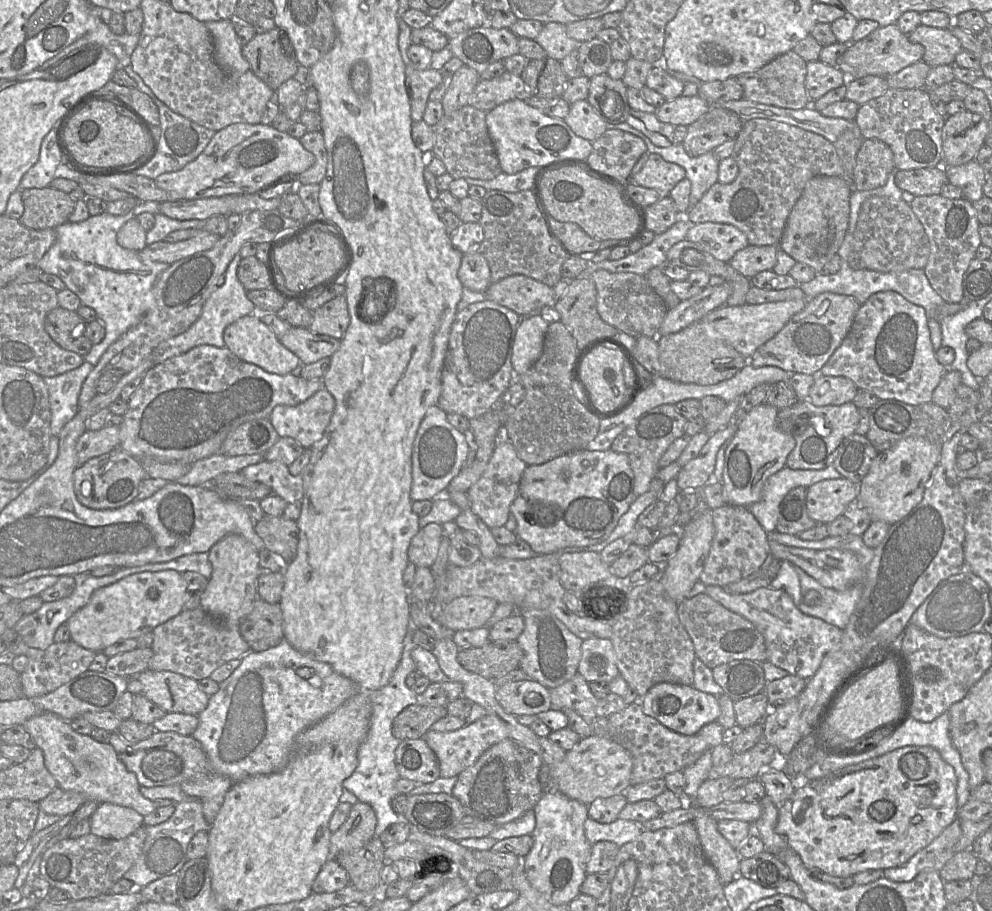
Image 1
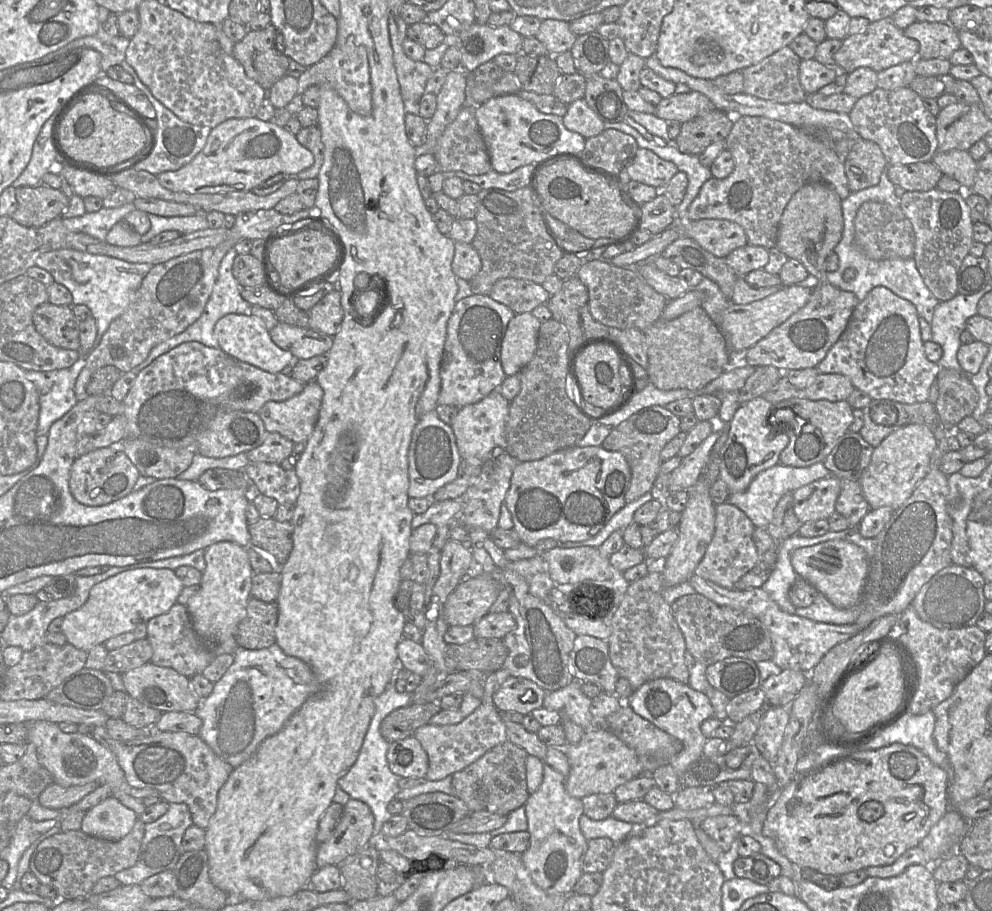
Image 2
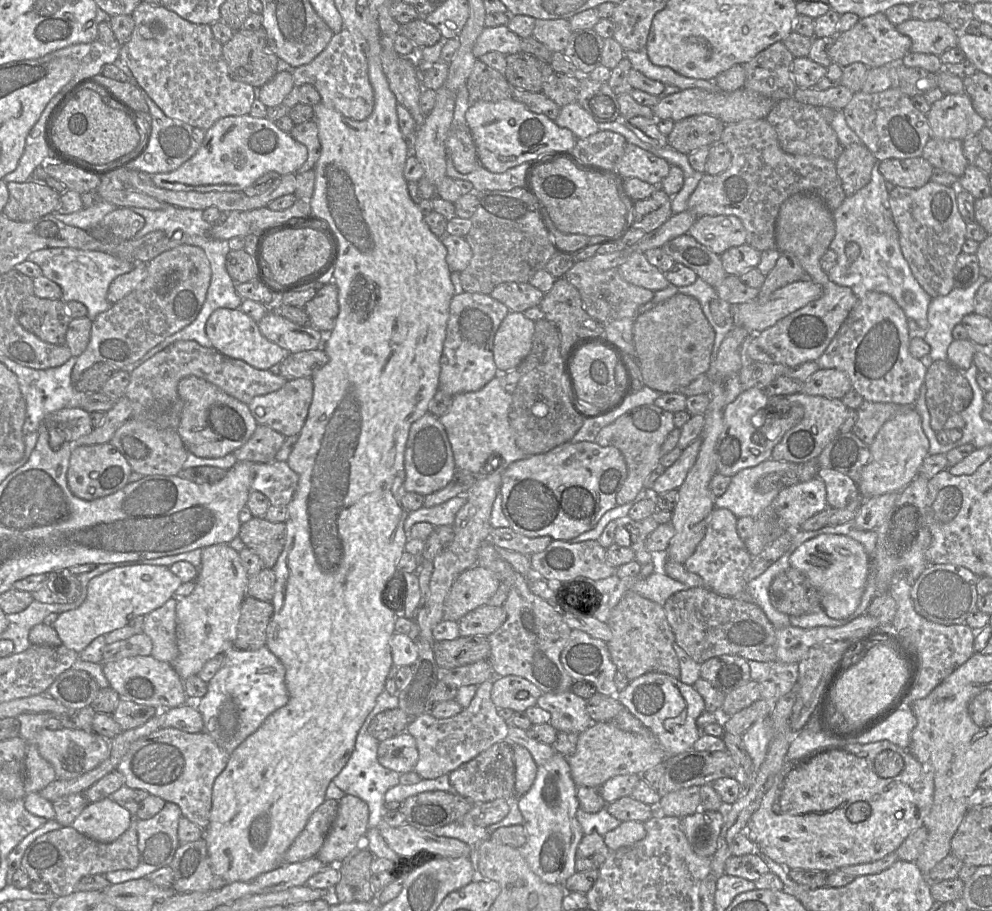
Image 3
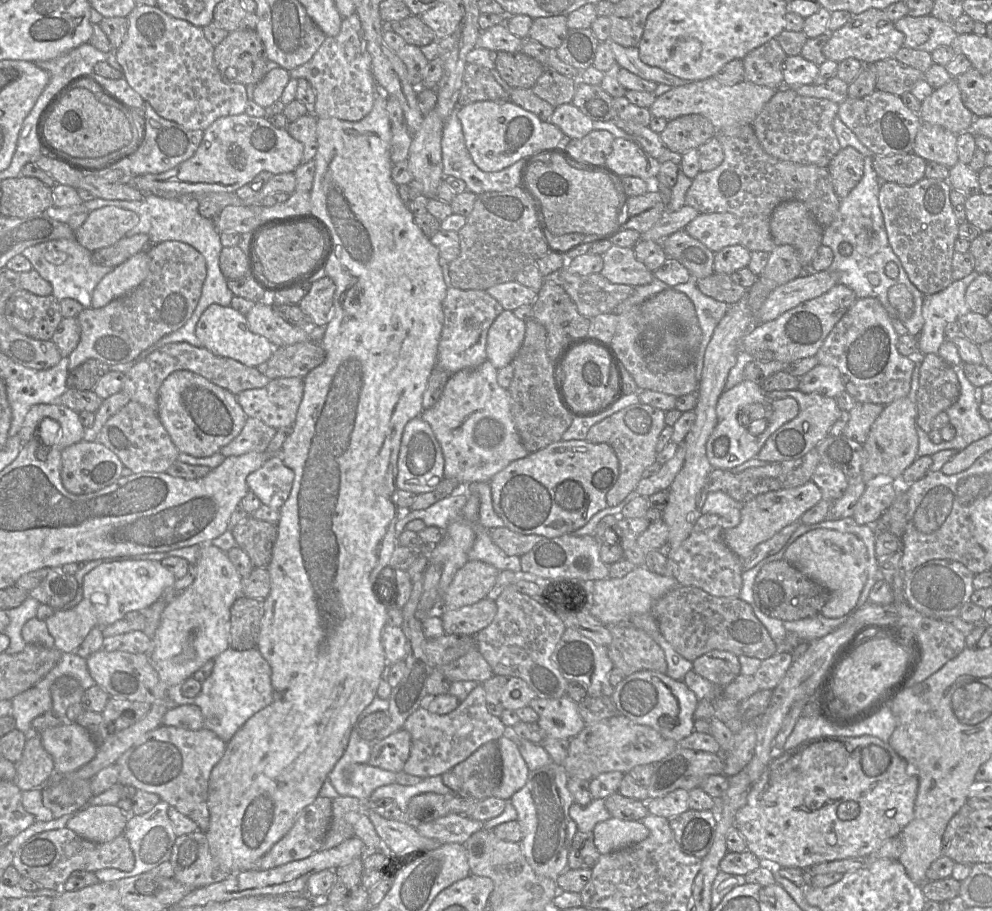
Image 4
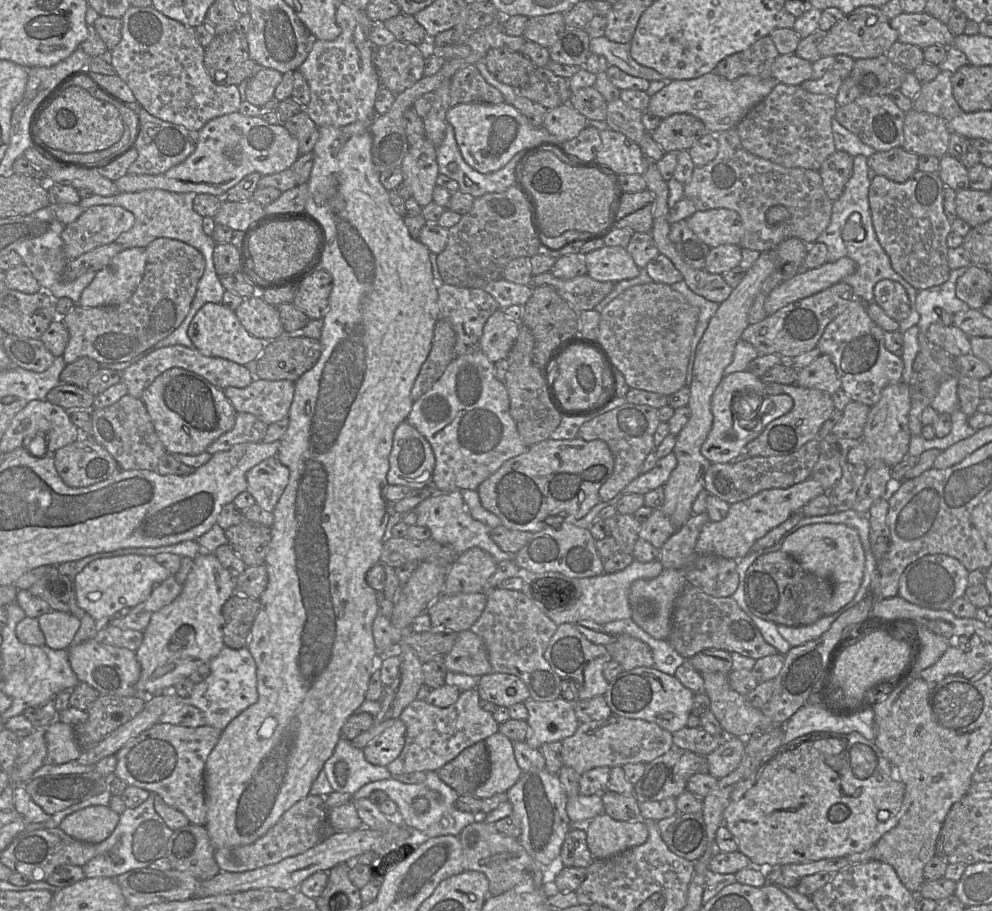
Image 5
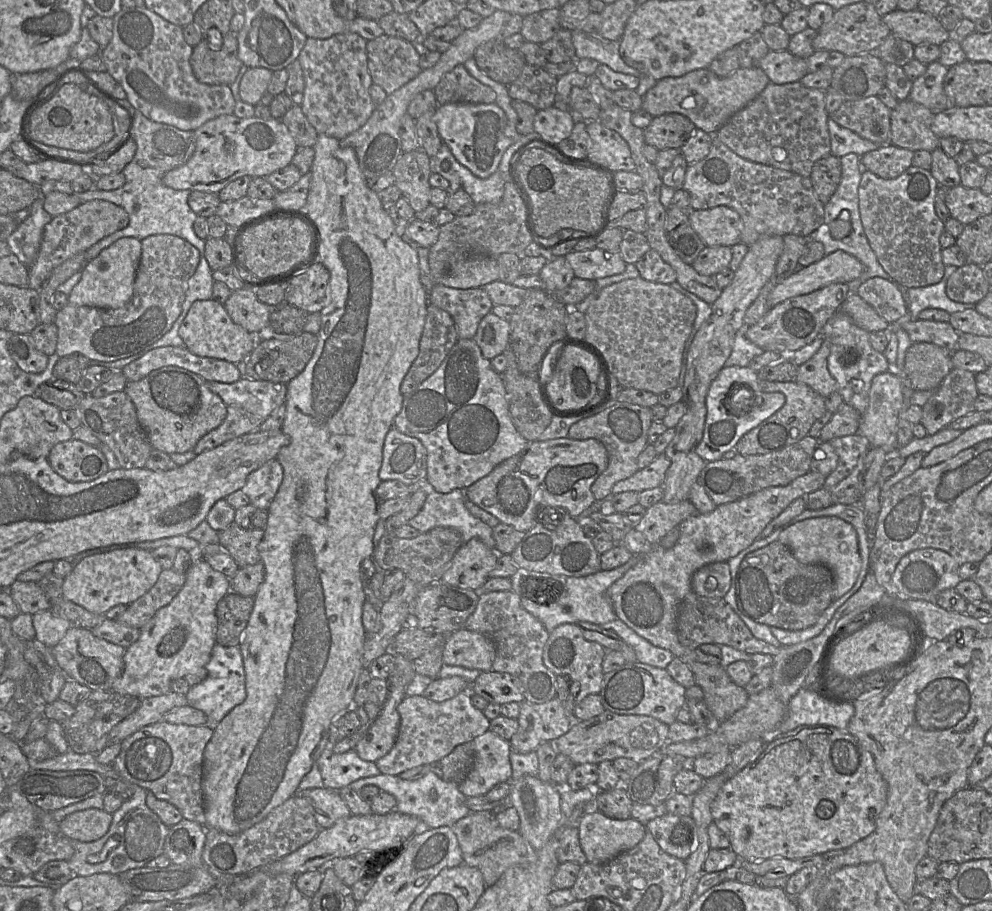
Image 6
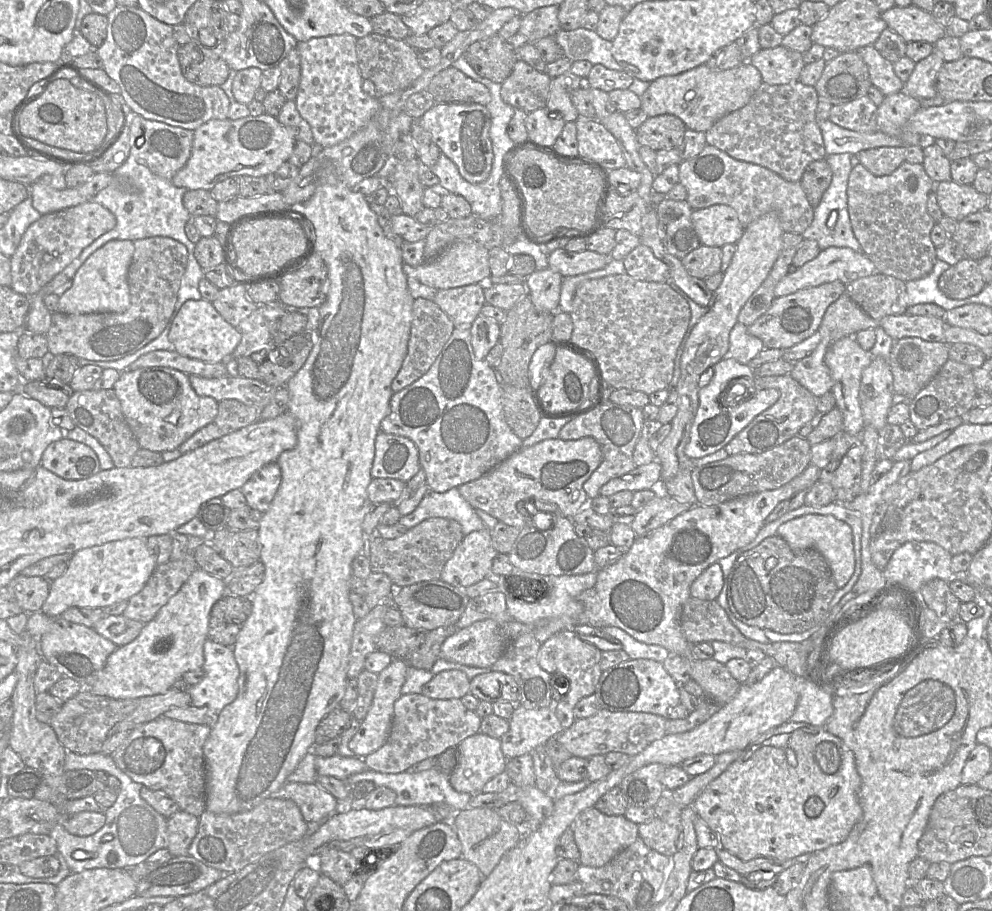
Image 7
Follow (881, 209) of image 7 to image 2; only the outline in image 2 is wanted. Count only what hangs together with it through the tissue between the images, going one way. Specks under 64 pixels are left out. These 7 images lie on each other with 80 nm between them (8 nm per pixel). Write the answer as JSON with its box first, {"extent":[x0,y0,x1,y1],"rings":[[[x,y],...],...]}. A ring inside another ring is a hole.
{"extent":[899,187,974,301],"rings":[[[935,187],[928,191],[905,191],[899,197],[905,216],[915,234],[913,259],[924,283],[938,301],[948,301],[958,293],[957,273],[974,242],[973,224],[965,191],[947,192]]]}

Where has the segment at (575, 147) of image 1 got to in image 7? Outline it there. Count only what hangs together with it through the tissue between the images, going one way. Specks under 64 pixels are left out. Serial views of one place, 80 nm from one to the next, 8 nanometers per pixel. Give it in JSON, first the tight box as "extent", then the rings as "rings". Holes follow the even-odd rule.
{"extent":[413,103,494,184],"rings":[[[435,103],[428,111],[426,111],[419,119],[413,119],[413,120],[419,120],[421,126],[431,135],[432,140],[434,141],[434,143],[439,147],[440,151],[442,154],[446,155],[458,168],[460,175],[468,182],[472,183],[472,184],[476,184],[476,183],[480,183],[483,182],[485,179],[487,179],[487,177],[490,174],[491,168],[492,168],[492,163],[493,163],[493,158],[494,158],[494,154],[493,154],[493,148],[492,148],[492,142],[490,139],[490,127],[491,127],[491,116],[490,113],[487,109],[487,107],[485,105],[480,105],[480,104],[476,104],[476,103]]]}

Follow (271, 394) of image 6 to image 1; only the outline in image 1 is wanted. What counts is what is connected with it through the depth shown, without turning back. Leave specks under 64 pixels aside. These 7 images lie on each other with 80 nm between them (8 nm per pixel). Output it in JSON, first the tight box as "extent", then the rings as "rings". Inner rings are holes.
{"extent":[269,388,335,448],"rings":[[[323,388],[296,406],[276,406],[269,420],[280,437],[295,439],[311,448],[324,435],[335,409],[335,399]]]}

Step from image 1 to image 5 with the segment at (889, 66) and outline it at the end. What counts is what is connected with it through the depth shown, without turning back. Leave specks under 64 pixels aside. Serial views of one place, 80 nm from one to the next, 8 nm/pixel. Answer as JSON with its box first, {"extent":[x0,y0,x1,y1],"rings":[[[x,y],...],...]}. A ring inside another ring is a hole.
{"extent":[818,7,898,61],"rings":[[[858,7],[825,33],[818,45],[818,52],[821,57],[846,55],[855,61],[885,56],[898,40],[897,32],[889,21],[877,7]]]}

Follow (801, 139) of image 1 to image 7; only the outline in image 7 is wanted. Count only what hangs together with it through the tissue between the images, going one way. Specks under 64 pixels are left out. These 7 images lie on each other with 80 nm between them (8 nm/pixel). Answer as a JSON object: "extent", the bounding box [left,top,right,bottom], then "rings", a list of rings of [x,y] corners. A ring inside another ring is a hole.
{"extent":[679,144,814,235],"rings":[[[707,144],[699,154],[679,163],[679,182],[686,188],[687,202],[693,210],[717,204],[731,206],[744,228],[761,216],[774,212],[784,232],[802,235],[814,219],[814,207],[809,203],[800,182],[787,181],[768,168],[737,160],[712,145]]]}

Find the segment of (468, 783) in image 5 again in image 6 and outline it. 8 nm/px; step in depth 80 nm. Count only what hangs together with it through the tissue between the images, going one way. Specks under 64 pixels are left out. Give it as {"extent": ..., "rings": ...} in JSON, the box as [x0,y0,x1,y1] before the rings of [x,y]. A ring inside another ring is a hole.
{"extent":[431,743,474,783],"rings":[[[473,743],[456,746],[447,756],[431,764],[431,770],[443,780],[460,783],[470,771],[474,760]]]}

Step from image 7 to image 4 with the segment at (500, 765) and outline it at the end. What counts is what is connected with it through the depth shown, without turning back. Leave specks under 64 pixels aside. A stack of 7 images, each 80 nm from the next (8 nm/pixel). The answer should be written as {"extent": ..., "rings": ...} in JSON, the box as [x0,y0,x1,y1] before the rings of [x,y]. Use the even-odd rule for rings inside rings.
{"extent":[491,735,530,802],"rings":[[[503,735],[497,743],[502,758],[502,779],[491,797],[508,802],[526,784],[530,770],[512,740]]]}

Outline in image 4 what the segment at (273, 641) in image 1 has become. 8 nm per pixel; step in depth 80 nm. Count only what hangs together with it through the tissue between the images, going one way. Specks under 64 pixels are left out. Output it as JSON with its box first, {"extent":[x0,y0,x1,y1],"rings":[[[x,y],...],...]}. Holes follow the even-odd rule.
{"extent":[230,596,264,651],"rings":[[[239,596],[230,608],[230,647],[238,651],[256,648],[263,615],[264,600]]]}

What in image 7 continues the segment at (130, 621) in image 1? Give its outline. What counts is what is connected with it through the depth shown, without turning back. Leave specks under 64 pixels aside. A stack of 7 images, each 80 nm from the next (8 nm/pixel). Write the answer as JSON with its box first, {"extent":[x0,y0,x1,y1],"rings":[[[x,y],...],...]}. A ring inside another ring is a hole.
{"extent":[26,537,157,641],"rings":[[[140,537],[110,541],[101,545],[84,548],[73,553],[66,571],[50,581],[49,595],[41,610],[29,613],[26,632],[36,641],[50,628],[55,618],[68,608],[104,608],[115,602],[128,601],[143,589],[157,566],[145,539]]]}

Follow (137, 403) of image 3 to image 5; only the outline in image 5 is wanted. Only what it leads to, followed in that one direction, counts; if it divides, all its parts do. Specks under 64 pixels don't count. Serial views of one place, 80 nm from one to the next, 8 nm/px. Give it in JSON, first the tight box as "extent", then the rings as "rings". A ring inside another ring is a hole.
{"extent":[120,345,257,399],"rings":[[[182,345],[158,349],[120,373],[122,381],[127,386],[128,394],[140,399],[144,390],[148,388],[159,375],[171,368],[183,368],[192,371],[220,389],[227,387],[245,388],[257,379],[245,365],[240,365],[220,357],[208,357],[200,353],[194,347],[187,348]]]}

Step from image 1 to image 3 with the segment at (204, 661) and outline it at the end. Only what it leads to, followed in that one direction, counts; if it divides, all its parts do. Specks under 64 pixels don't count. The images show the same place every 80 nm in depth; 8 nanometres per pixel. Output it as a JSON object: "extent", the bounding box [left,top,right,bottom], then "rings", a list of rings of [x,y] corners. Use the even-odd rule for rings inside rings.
{"extent":[143,598,178,664],"rings":[[[171,598],[144,616],[143,632],[150,637],[153,644],[151,655],[169,664],[178,656],[176,605],[176,599]]]}

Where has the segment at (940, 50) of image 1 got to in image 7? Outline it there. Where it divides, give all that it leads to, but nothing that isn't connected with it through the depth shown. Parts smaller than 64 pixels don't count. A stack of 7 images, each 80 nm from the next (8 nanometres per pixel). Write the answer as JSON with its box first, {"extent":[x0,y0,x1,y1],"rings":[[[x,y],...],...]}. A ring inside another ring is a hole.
{"extent":[881,6,946,45],"rings":[[[916,6],[897,7],[881,13],[887,28],[898,34],[906,43],[927,42],[934,45],[946,36],[945,28],[932,15]]]}

